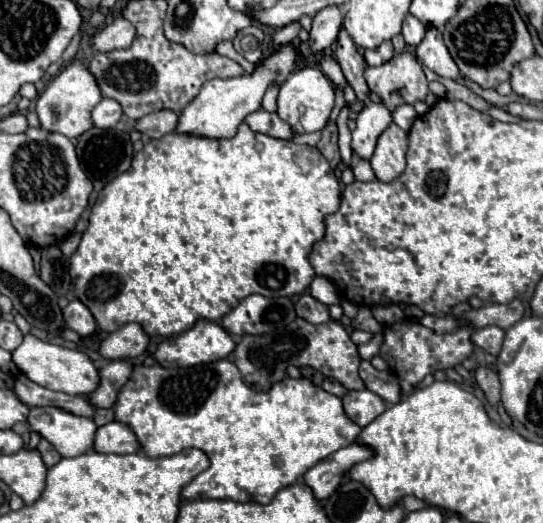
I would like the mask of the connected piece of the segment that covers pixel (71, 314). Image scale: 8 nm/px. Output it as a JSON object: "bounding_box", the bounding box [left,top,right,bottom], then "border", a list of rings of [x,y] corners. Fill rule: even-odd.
{"bounding_box":[62,300,96,338],"border":[[[72,300],[72,302],[62,310],[62,316],[64,316],[66,328],[78,332],[82,338],[86,338],[86,336],[90,336],[90,334],[96,332],[94,316],[90,314],[90,310],[88,310],[80,300]]]}

